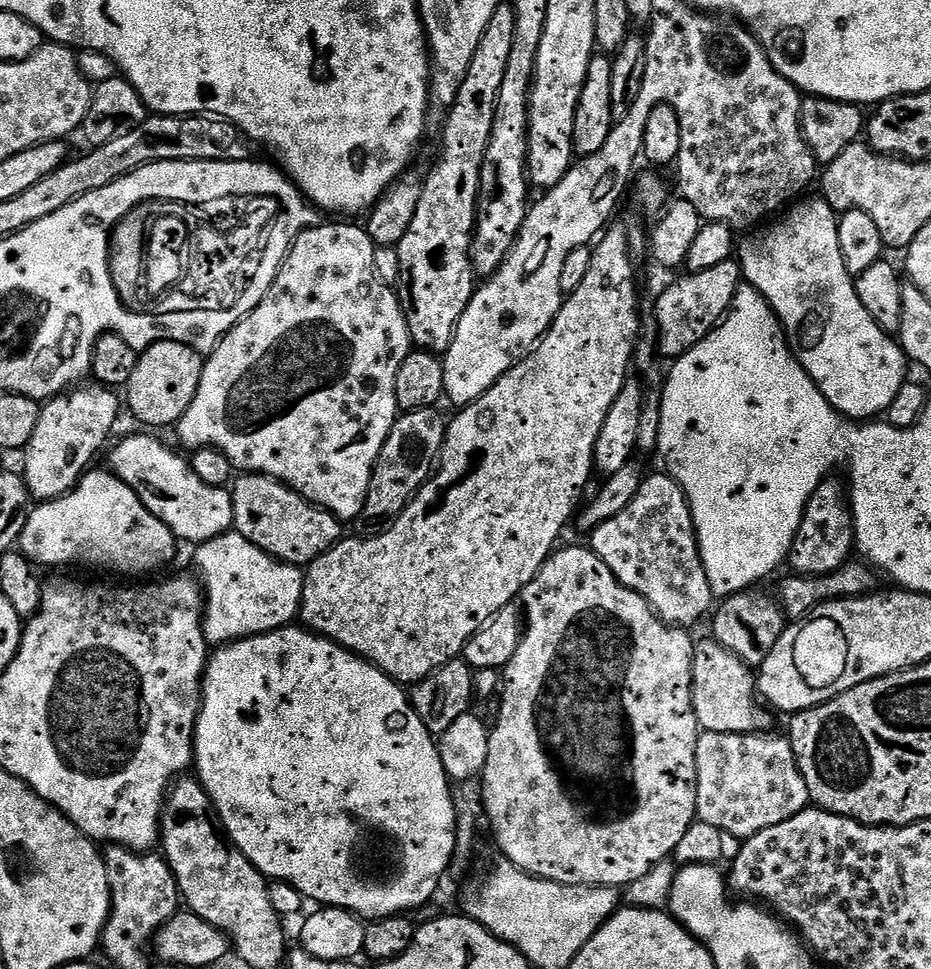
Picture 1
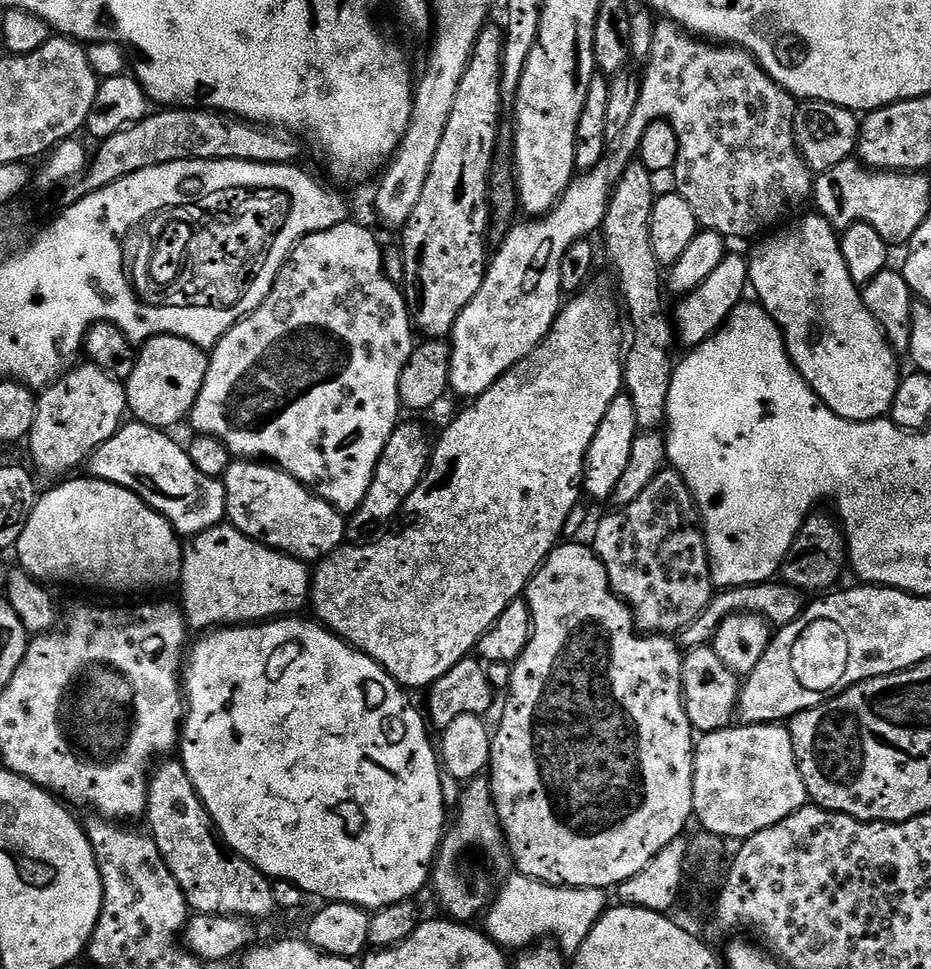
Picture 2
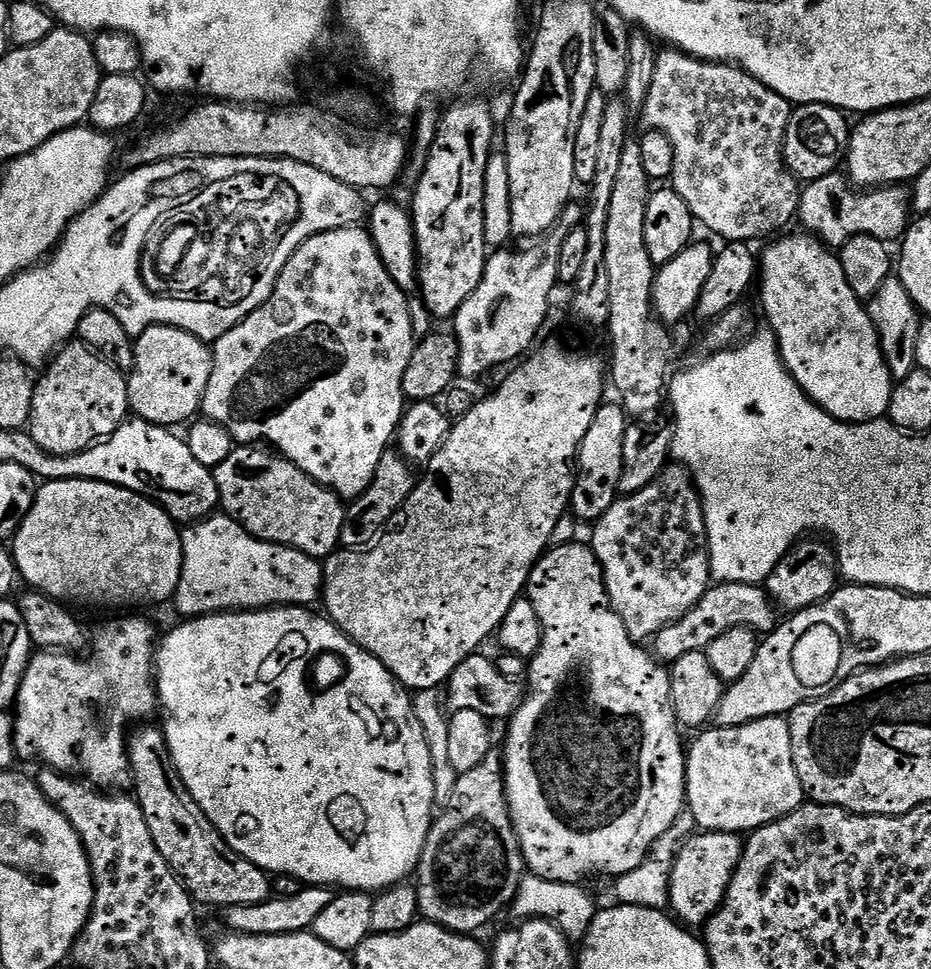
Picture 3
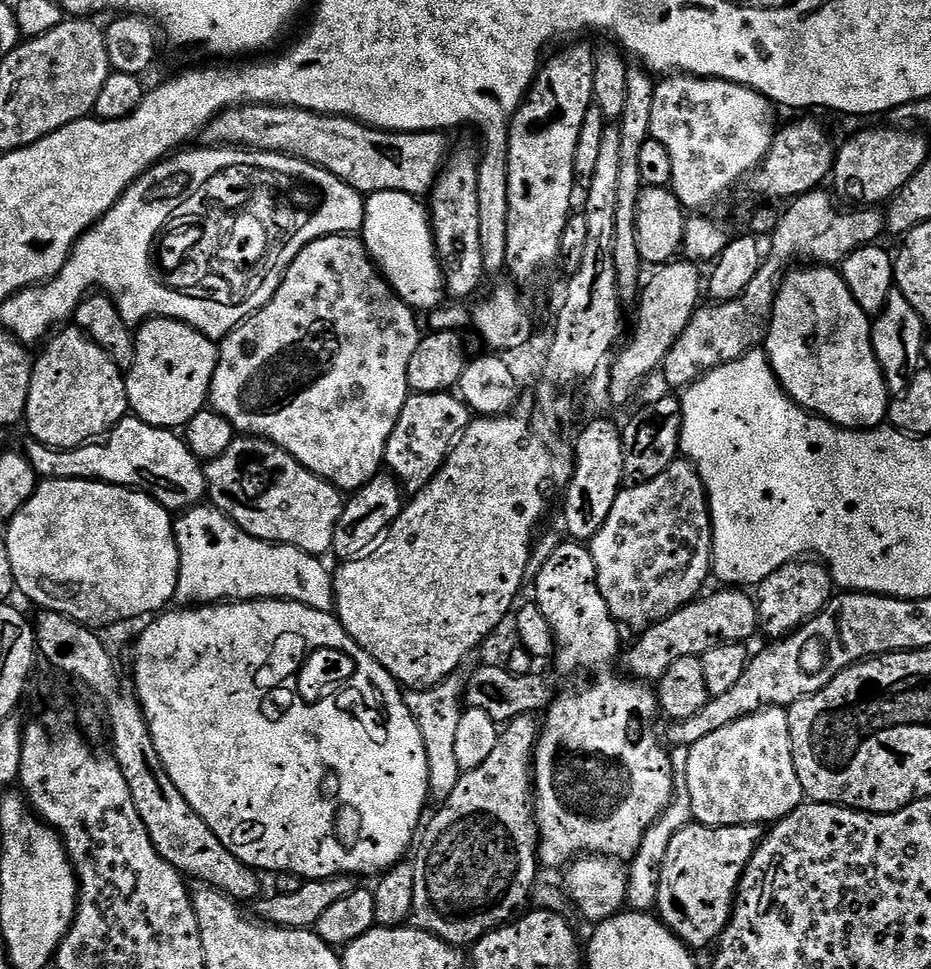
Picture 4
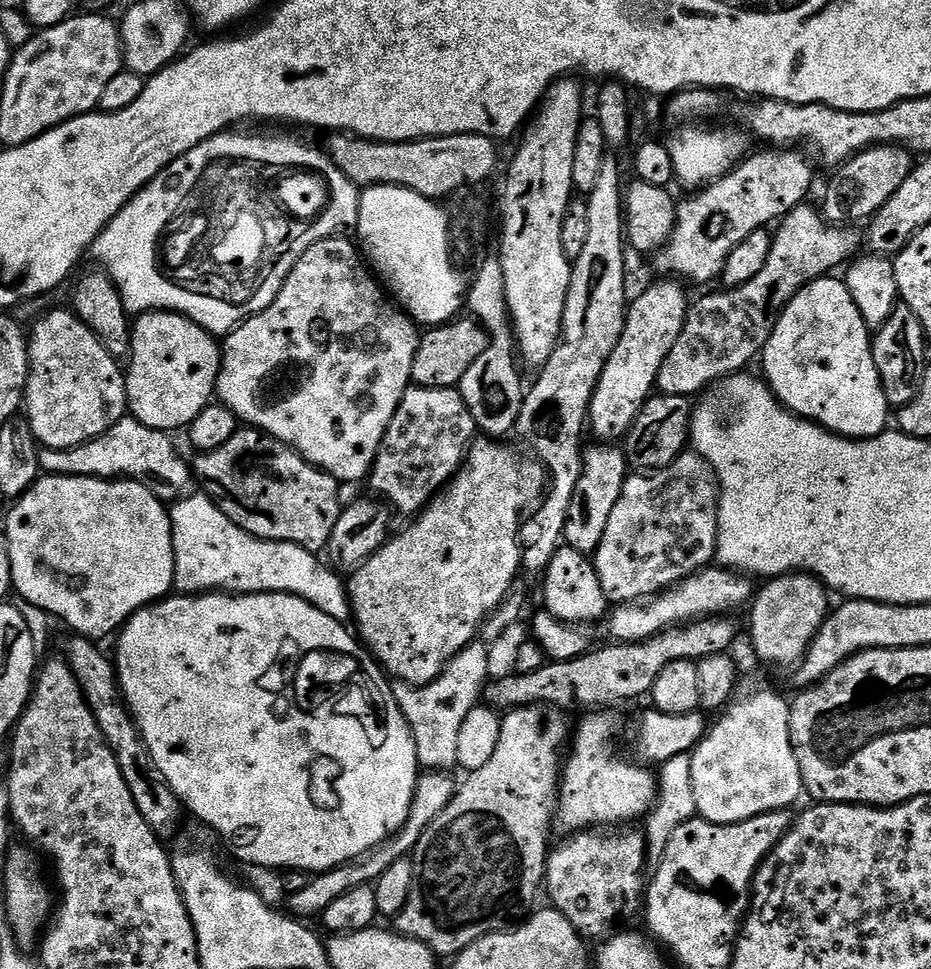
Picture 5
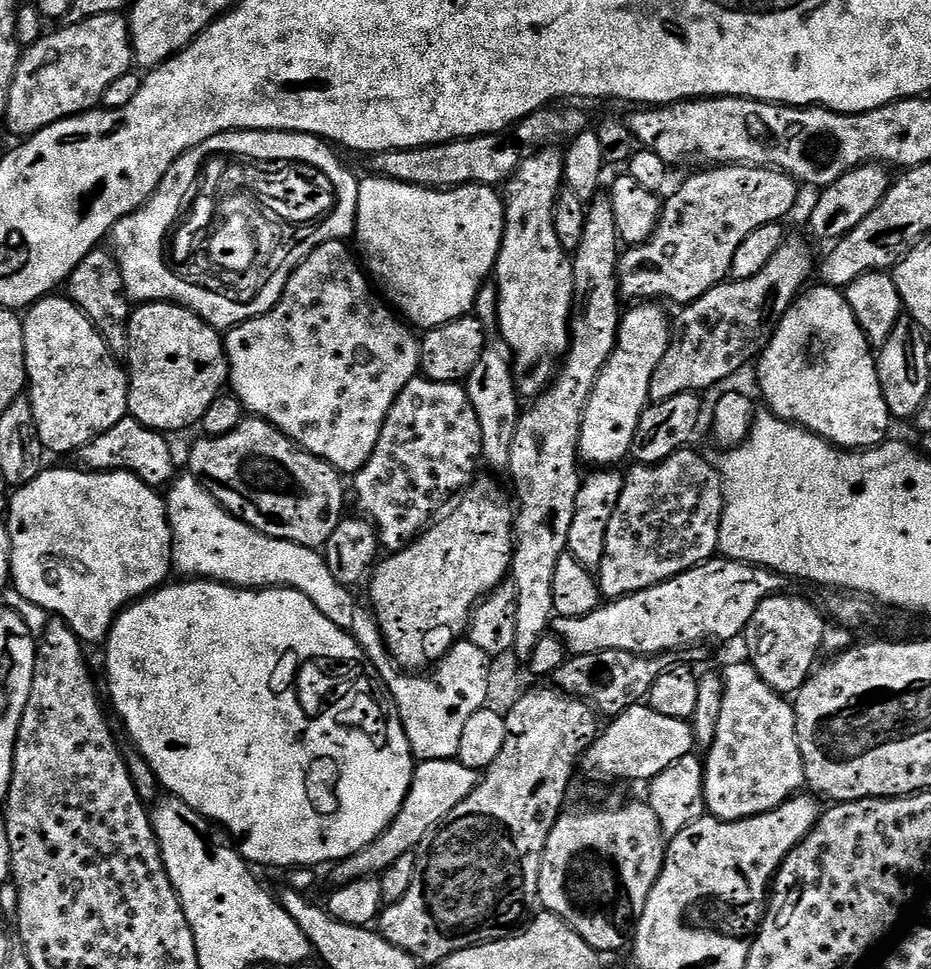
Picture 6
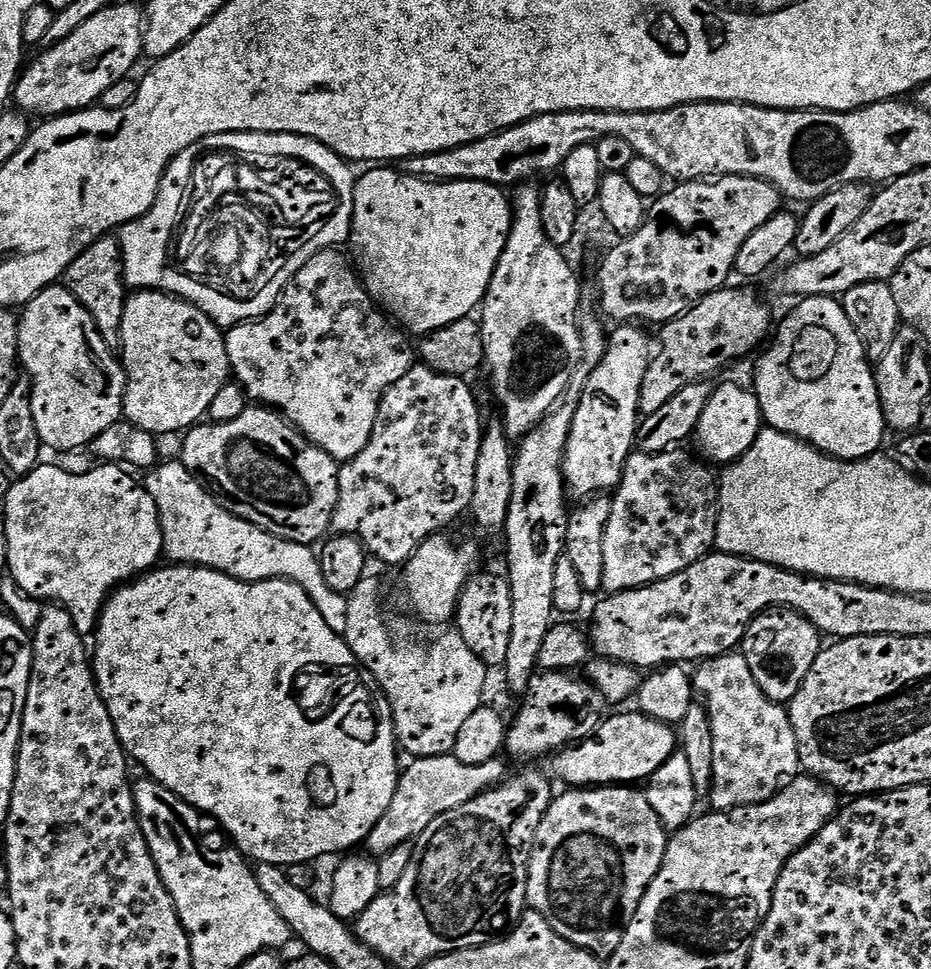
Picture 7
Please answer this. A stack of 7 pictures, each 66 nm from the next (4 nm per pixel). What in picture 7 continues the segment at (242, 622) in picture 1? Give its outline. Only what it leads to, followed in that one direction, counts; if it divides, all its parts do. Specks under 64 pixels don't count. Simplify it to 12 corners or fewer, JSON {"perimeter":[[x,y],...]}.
{"perimeter":[[179,460],[147,473],[169,561],[294,582],[330,630],[348,596],[315,547],[234,515]]}

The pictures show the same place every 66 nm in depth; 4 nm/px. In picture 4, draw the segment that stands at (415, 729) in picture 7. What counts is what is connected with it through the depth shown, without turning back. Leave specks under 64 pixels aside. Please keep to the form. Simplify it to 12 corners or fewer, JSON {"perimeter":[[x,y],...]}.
{"perimeter":[[453,674],[409,689],[422,731],[429,795],[448,800],[462,774],[455,733],[466,682]]}

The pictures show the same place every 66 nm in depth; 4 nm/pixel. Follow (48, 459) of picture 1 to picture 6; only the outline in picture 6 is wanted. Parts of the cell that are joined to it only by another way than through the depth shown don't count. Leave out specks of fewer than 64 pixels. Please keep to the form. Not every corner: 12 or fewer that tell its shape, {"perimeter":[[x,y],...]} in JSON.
{"perimeter":[[67,295],[23,313],[38,438],[79,453],[128,374]]}

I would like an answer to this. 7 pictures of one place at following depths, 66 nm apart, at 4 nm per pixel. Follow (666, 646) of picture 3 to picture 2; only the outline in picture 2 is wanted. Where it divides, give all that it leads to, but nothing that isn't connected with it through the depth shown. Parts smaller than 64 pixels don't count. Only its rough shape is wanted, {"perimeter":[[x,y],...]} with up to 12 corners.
{"perimeter":[[783,582],[717,591],[679,633],[684,650],[711,645],[739,612],[773,629],[803,614],[805,593]]}

